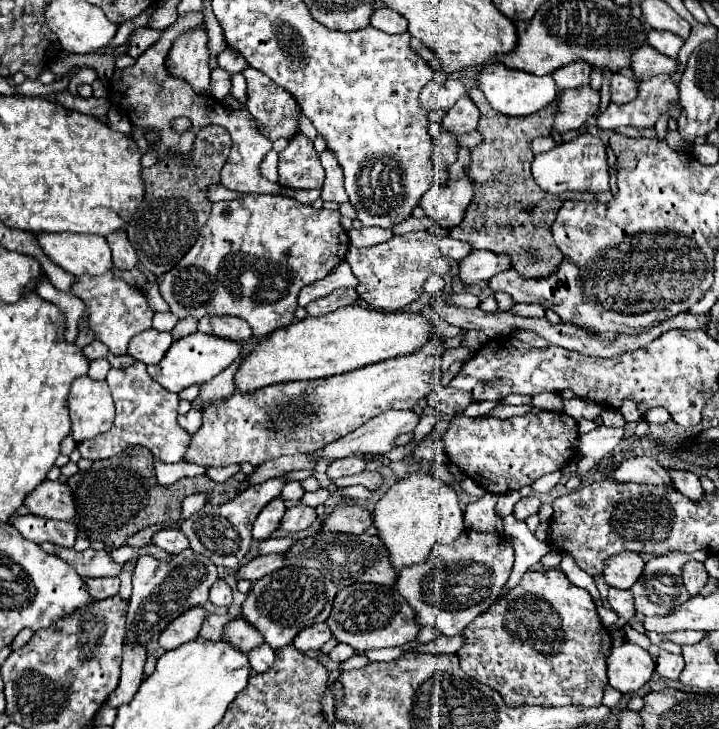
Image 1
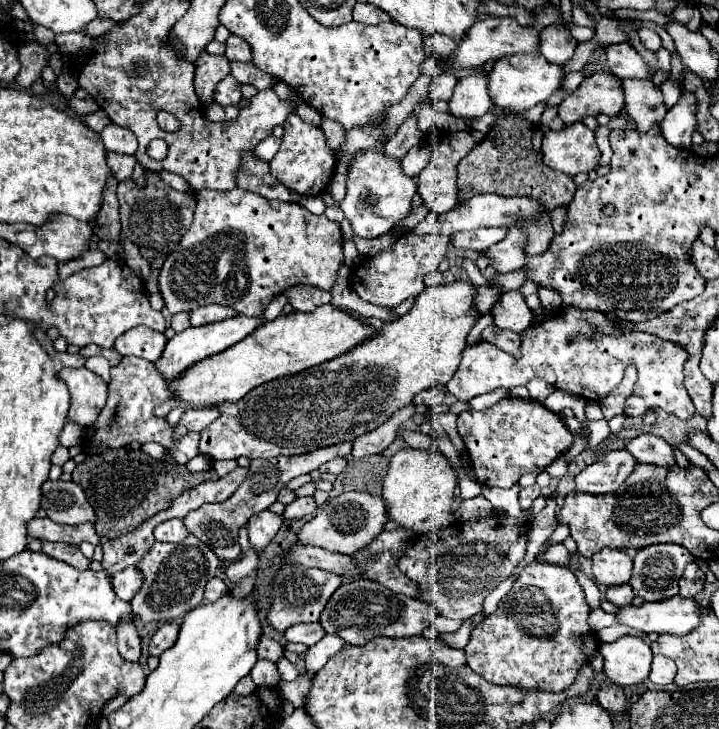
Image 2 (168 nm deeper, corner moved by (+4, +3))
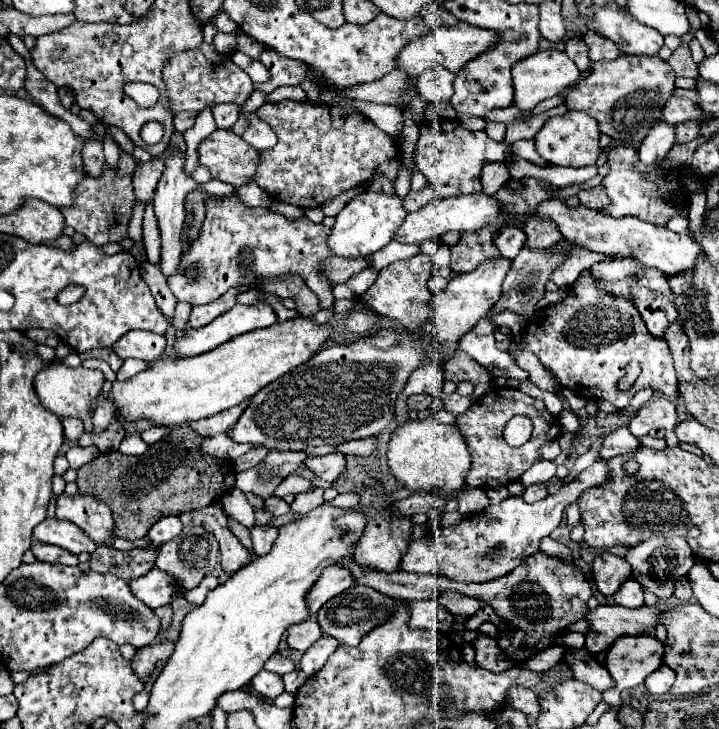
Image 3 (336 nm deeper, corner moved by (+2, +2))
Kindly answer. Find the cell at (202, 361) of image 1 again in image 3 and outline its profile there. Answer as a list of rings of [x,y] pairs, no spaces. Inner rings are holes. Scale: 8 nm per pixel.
[[[259,302],[251,306],[235,304],[223,316],[215,318],[211,324],[197,330],[187,330],[183,338],[177,338],[175,352],[179,358],[197,356],[211,348],[221,346],[223,342],[235,338],[237,334],[269,328],[275,322],[277,322],[277,314],[267,302]]]

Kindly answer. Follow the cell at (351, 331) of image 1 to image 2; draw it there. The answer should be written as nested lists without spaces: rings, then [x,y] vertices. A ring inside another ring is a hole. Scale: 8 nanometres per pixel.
[[[321,305],[317,307],[317,311],[311,313],[293,311],[289,315],[279,315],[273,321],[265,321],[261,327],[257,327],[257,331],[237,343],[237,347],[229,347],[229,351],[213,355],[213,359],[191,367],[187,375],[181,375],[181,379],[169,381],[171,393],[189,407],[203,407],[207,403],[217,405],[221,401],[239,401],[251,389],[267,381],[301,373],[309,367],[337,359],[355,349],[357,345],[373,339],[375,335],[377,329],[361,323],[359,319],[335,305]]]

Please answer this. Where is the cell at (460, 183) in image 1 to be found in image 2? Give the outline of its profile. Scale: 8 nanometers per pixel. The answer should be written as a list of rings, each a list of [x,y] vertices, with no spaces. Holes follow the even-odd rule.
[[[459,131],[459,133],[449,133],[443,139],[439,139],[433,147],[433,157],[429,159],[427,167],[417,175],[417,185],[419,185],[419,195],[427,209],[431,213],[443,215],[445,211],[451,211],[457,205],[457,163],[469,153],[469,149],[477,141],[469,135],[469,131]]]

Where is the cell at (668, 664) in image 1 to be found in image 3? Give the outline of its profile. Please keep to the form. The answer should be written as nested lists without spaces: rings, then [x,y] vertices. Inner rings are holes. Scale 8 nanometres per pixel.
[[[663,664],[663,666],[657,668],[651,676],[647,676],[647,680],[645,680],[643,684],[645,684],[645,688],[647,688],[649,694],[653,694],[653,696],[663,696],[663,694],[669,692],[673,680],[675,680],[675,674],[671,672],[671,668],[667,668],[667,666]]]

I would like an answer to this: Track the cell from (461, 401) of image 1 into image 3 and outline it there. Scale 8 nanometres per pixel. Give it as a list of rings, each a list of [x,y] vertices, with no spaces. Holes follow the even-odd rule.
[[[413,394],[407,398],[407,408],[421,412],[421,410],[427,410],[431,406],[431,402],[433,402],[433,398],[429,394]]]

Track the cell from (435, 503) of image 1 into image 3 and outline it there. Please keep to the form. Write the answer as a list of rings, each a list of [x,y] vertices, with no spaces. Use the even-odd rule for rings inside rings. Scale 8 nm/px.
[[[437,416],[411,420],[399,426],[389,440],[389,468],[395,478],[411,490],[431,490],[435,486],[457,490],[463,488],[465,476],[471,466],[471,454],[465,436],[455,424],[443,424]]]

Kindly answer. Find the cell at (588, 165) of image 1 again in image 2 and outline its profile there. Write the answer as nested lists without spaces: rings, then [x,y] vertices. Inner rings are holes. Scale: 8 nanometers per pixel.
[[[573,123],[561,131],[545,133],[541,153],[547,167],[571,177],[595,171],[601,161],[595,135],[583,123]]]

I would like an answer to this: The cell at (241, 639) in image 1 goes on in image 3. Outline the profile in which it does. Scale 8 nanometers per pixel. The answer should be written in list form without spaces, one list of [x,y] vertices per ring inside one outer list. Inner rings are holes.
[[[275,654],[275,656],[271,656],[271,660],[265,664],[265,670],[283,676],[283,674],[287,674],[287,672],[293,672],[293,670],[295,670],[295,664],[293,664],[289,658],[283,658],[283,656]]]

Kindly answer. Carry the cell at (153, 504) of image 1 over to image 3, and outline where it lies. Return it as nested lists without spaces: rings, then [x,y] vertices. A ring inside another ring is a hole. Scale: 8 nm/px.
[[[179,424],[141,456],[121,452],[103,452],[93,462],[77,470],[77,486],[81,494],[103,500],[115,516],[115,534],[125,540],[145,538],[149,528],[163,516],[181,514],[213,504],[235,486],[235,464],[201,452],[203,436],[191,426]],[[193,452],[193,468],[189,456]]]

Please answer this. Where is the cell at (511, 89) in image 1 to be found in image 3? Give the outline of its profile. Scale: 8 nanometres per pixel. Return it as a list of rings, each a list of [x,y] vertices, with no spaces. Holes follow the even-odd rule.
[[[555,48],[537,52],[531,58],[521,60],[519,64],[515,64],[511,74],[513,74],[513,88],[515,88],[515,106],[519,110],[533,110],[541,100],[553,98],[563,90],[575,86],[581,76],[573,60],[563,50],[555,50]]]

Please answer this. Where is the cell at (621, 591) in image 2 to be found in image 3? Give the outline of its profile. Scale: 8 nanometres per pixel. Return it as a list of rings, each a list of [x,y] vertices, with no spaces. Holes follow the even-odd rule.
[[[627,580],[617,592],[615,592],[615,602],[619,606],[625,606],[625,608],[641,608],[645,602],[643,602],[643,588],[639,582],[635,580]]]

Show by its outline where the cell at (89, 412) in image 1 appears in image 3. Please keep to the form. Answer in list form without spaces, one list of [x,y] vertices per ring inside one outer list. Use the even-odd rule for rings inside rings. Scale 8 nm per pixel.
[[[53,360],[47,368],[43,368],[35,380],[33,380],[33,388],[41,400],[41,404],[51,410],[53,414],[57,416],[75,416],[75,418],[81,418],[84,424],[84,430],[87,433],[93,431],[92,417],[89,416],[89,406],[95,398],[99,398],[99,392],[103,388],[103,374],[99,370],[87,370],[83,366],[77,366],[77,368],[71,368],[63,362],[57,362]]]

